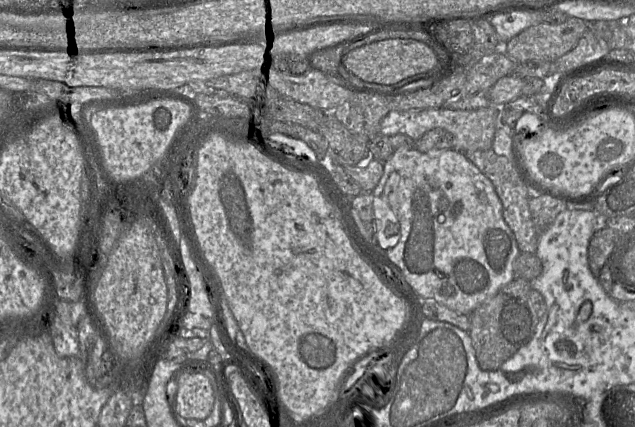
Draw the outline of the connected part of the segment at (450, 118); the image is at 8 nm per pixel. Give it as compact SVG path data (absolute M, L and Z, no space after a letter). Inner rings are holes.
M490 104L488 107L474 110L449 108L431 108L419 111L391 110L380 123L380 133L384 136L405 134L413 140L417 140L434 128L442 128L452 134L453 148L460 152L488 150L492 148L496 132L495 106Z

